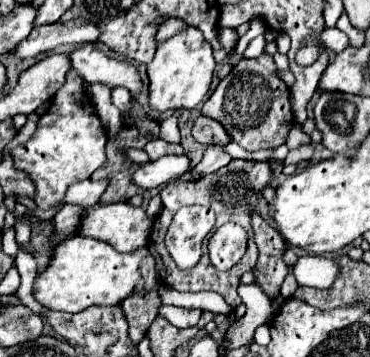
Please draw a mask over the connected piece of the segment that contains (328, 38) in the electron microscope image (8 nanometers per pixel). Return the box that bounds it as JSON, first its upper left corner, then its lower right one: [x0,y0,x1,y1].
[322,26,348,54]

